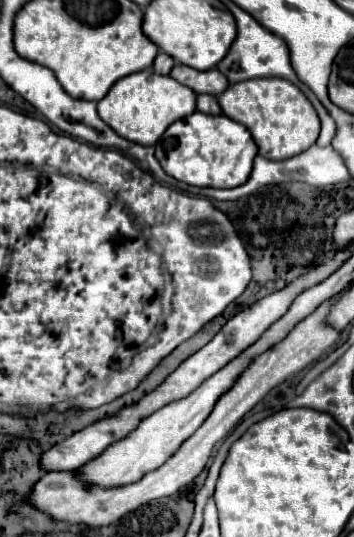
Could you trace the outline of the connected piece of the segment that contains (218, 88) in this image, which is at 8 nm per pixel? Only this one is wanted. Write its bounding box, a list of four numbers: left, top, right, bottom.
[170,63,228,95]

